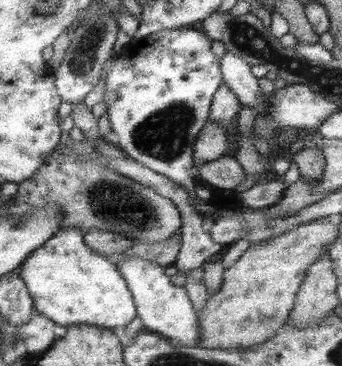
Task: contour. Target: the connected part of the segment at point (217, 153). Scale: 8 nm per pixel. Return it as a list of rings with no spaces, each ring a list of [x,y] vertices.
[[[209,120],[202,128],[195,146],[196,167],[220,159],[225,155],[228,146],[229,135],[227,129],[223,128],[218,122]]]

